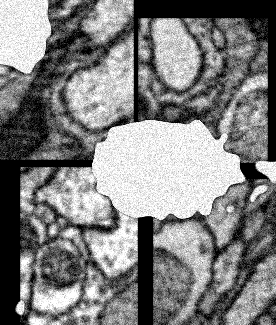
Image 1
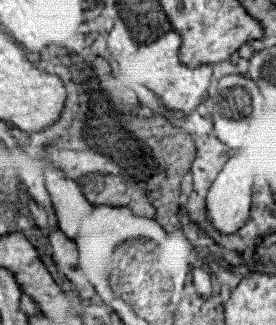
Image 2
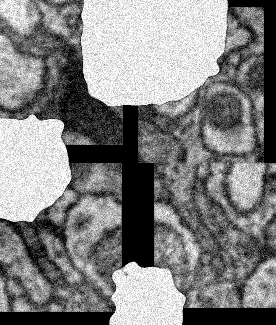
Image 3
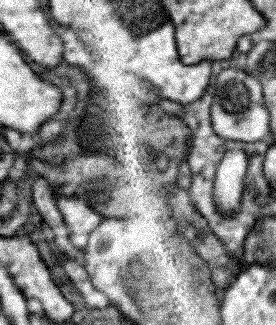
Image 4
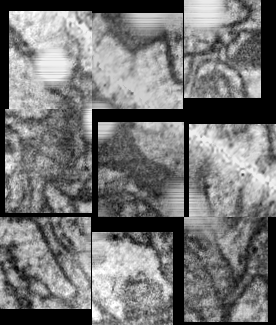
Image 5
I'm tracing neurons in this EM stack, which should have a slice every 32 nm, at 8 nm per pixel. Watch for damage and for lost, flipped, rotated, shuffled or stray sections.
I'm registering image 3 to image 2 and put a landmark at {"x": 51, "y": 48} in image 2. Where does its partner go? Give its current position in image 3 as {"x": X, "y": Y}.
{"x": 36, "y": 30}

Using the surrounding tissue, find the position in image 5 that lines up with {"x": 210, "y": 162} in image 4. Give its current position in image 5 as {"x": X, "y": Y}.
{"x": 228, "y": 190}

